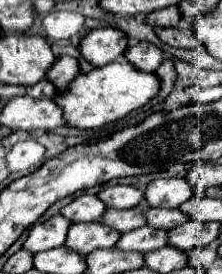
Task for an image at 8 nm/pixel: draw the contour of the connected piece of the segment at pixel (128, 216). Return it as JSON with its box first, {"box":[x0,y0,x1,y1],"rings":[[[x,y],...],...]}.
{"box":[99,206,145,234],"rings":[[[135,206],[131,210],[113,210],[113,208],[107,208],[99,222],[109,226],[109,228],[113,228],[113,230],[117,230],[119,234],[125,234],[129,230],[145,226],[143,208],[145,206]]]}

